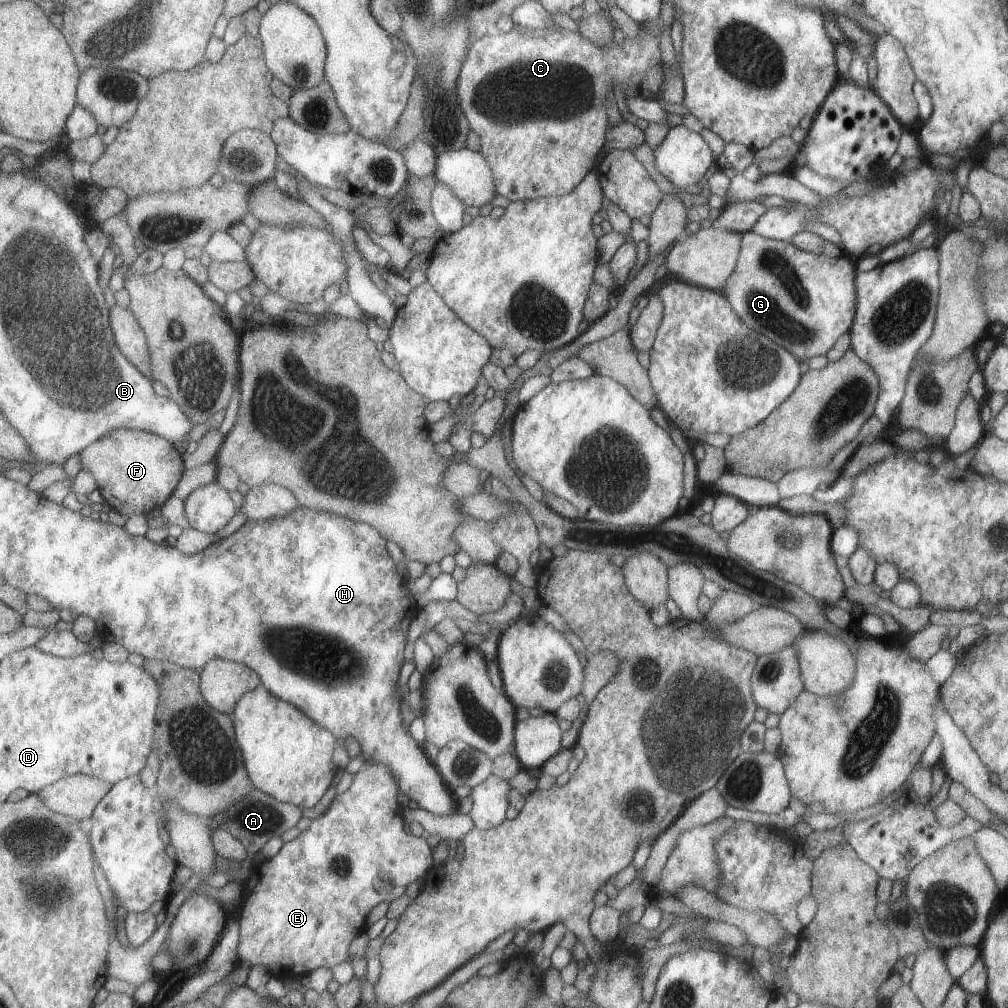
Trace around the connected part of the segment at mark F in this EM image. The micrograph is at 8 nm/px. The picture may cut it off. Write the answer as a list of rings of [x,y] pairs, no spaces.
[[[128,428],[114,430],[108,436],[101,438],[100,441],[91,444],[81,452],[80,460],[83,470],[90,471],[95,477],[105,500],[112,508],[120,510],[128,518],[132,518],[136,514],[148,516],[152,511],[159,512],[175,495],[188,469],[184,454],[176,448],[172,440],[154,432]]]

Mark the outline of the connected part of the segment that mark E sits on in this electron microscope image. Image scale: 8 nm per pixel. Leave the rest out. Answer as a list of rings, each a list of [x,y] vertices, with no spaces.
[[[369,763],[357,775],[354,776],[352,786],[343,794],[335,797],[332,804],[323,815],[312,820],[311,827],[295,838],[293,841],[287,842],[281,851],[273,858],[266,861],[259,869],[252,870],[251,878],[246,885],[245,900],[238,915],[242,923],[242,932],[240,946],[238,946],[238,954],[240,954],[240,966],[244,968],[253,968],[262,964],[266,966],[272,975],[282,977],[283,979],[292,976],[306,976],[315,973],[320,968],[334,968],[343,962],[349,962],[352,956],[352,944],[363,932],[366,932],[366,921],[368,914],[378,906],[378,904],[386,901],[393,901],[400,896],[404,896],[410,888],[410,884],[423,881],[437,866],[434,860],[434,849],[429,839],[418,837],[408,832],[406,828],[407,818],[404,814],[404,806],[398,800],[402,792],[399,778],[392,772],[390,766],[386,764]]]

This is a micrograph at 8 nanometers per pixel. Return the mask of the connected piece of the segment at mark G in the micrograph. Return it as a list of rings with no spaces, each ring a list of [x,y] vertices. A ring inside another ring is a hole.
[[[746,231],[742,236],[737,265],[732,276],[724,282],[721,293],[748,328],[778,343],[796,360],[808,361],[814,356],[826,355],[838,338],[851,330],[857,305],[856,271],[855,260],[846,253],[830,258],[804,251],[791,241],[768,239],[754,231]]]

